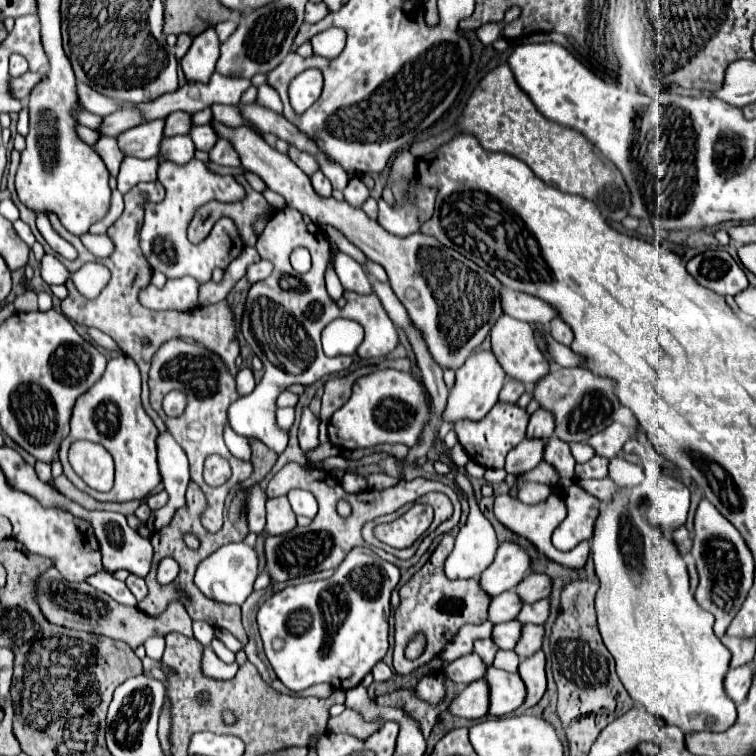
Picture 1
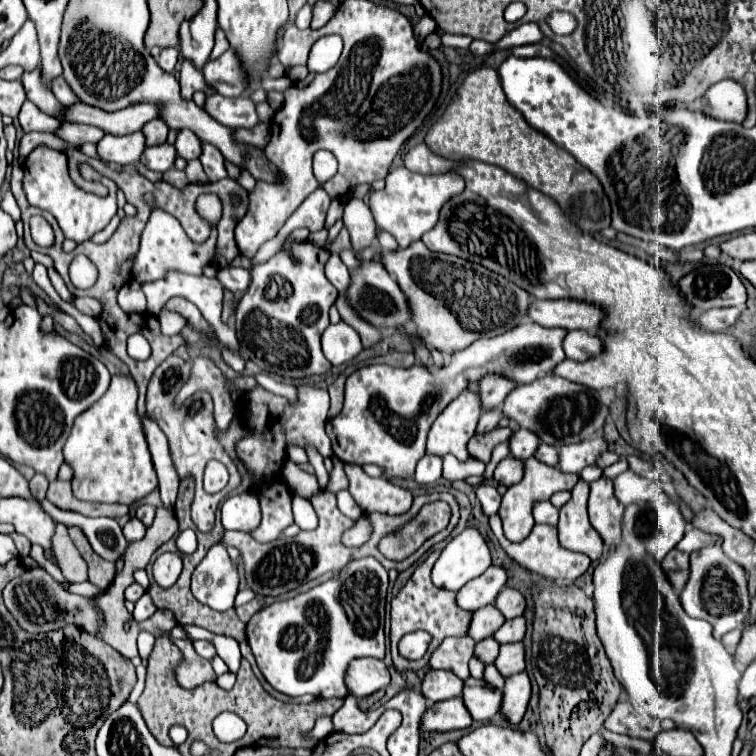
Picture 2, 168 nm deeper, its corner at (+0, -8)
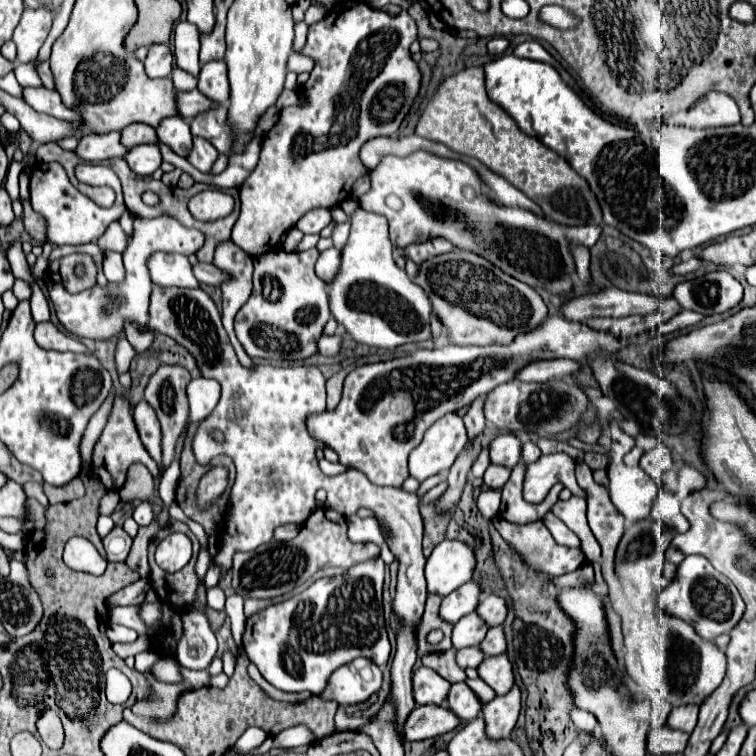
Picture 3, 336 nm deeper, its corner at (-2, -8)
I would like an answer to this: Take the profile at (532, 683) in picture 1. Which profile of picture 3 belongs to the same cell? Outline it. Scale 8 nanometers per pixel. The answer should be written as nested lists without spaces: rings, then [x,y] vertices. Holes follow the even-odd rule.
[[[517,686],[511,688],[509,694],[497,696],[489,704],[483,706],[483,718],[485,718],[485,734],[491,740],[505,740],[509,738],[517,716],[521,710],[521,692]]]

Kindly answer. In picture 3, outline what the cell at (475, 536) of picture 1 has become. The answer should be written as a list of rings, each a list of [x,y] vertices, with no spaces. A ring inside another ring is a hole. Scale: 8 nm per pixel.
[[[443,540],[427,558],[425,578],[427,592],[447,596],[461,584],[469,582],[475,570],[473,550],[459,540]]]

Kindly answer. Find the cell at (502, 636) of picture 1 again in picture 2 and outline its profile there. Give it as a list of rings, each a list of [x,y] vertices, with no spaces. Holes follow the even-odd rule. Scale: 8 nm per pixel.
[[[485,638],[485,640],[481,640],[481,642],[477,642],[477,646],[475,646],[475,656],[479,658],[479,660],[483,660],[485,664],[491,664],[491,662],[495,662],[495,656],[499,654],[499,642],[495,640],[495,638]]]

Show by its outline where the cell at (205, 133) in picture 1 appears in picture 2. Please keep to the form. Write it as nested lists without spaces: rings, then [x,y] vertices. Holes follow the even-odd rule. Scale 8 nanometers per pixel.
[[[181,130],[179,136],[177,136],[177,142],[175,142],[175,148],[177,148],[177,154],[185,160],[195,160],[199,158],[199,152],[201,152],[201,140],[191,132],[191,130]]]

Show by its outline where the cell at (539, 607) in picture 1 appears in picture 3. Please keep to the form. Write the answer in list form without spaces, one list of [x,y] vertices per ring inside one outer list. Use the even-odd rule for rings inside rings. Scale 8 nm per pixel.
[[[495,626],[489,628],[485,640],[481,642],[481,652],[485,652],[485,656],[497,656],[501,652],[505,652],[505,634],[503,634],[503,626]]]

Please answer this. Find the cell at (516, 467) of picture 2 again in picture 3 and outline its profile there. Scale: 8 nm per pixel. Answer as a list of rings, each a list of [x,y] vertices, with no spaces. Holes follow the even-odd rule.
[[[491,464],[491,466],[485,470],[485,474],[483,474],[483,484],[485,484],[487,488],[497,490],[497,488],[501,488],[501,486],[509,480],[509,474],[511,474],[511,470],[507,470],[507,468],[503,468],[503,466]]]

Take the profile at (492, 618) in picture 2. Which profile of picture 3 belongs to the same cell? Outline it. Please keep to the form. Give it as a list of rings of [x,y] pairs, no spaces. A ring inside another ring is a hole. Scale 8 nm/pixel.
[[[471,612],[469,616],[463,616],[455,626],[453,626],[453,648],[461,650],[461,648],[469,648],[469,646],[479,646],[481,640],[485,638],[489,626],[475,614]]]

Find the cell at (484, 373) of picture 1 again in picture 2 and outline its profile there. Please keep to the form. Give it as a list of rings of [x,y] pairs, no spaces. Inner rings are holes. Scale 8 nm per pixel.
[[[467,388],[461,392],[433,422],[427,438],[427,454],[453,454],[457,460],[467,462],[467,442],[477,430],[479,416],[483,412],[479,392]]]

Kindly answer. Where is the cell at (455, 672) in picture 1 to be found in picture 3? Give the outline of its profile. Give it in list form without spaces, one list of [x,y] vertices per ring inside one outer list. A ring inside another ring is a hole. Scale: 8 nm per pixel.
[[[417,668],[413,672],[413,698],[415,704],[437,704],[441,706],[449,694],[451,684],[431,668]]]

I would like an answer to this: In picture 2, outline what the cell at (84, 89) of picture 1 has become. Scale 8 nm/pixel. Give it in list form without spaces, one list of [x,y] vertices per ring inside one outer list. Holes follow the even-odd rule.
[[[59,76],[59,78],[55,78],[55,80],[53,80],[53,84],[51,84],[51,90],[53,90],[55,98],[57,98],[57,100],[59,100],[63,106],[81,102],[81,100],[75,96],[75,92],[71,92],[71,86],[69,86],[69,84],[63,80],[63,76]]]

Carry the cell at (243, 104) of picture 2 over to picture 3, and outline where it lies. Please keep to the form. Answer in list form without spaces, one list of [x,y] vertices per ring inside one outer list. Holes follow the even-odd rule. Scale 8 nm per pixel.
[[[191,90],[191,92],[177,92],[177,112],[181,118],[191,120],[197,114],[209,110],[213,106],[213,102],[209,98],[205,98],[199,90]]]

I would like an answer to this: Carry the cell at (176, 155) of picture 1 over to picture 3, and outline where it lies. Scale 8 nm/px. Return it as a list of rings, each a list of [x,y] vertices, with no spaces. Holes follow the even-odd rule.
[[[141,144],[141,146],[133,146],[125,154],[125,162],[139,176],[151,176],[161,166],[163,160],[157,144]]]

